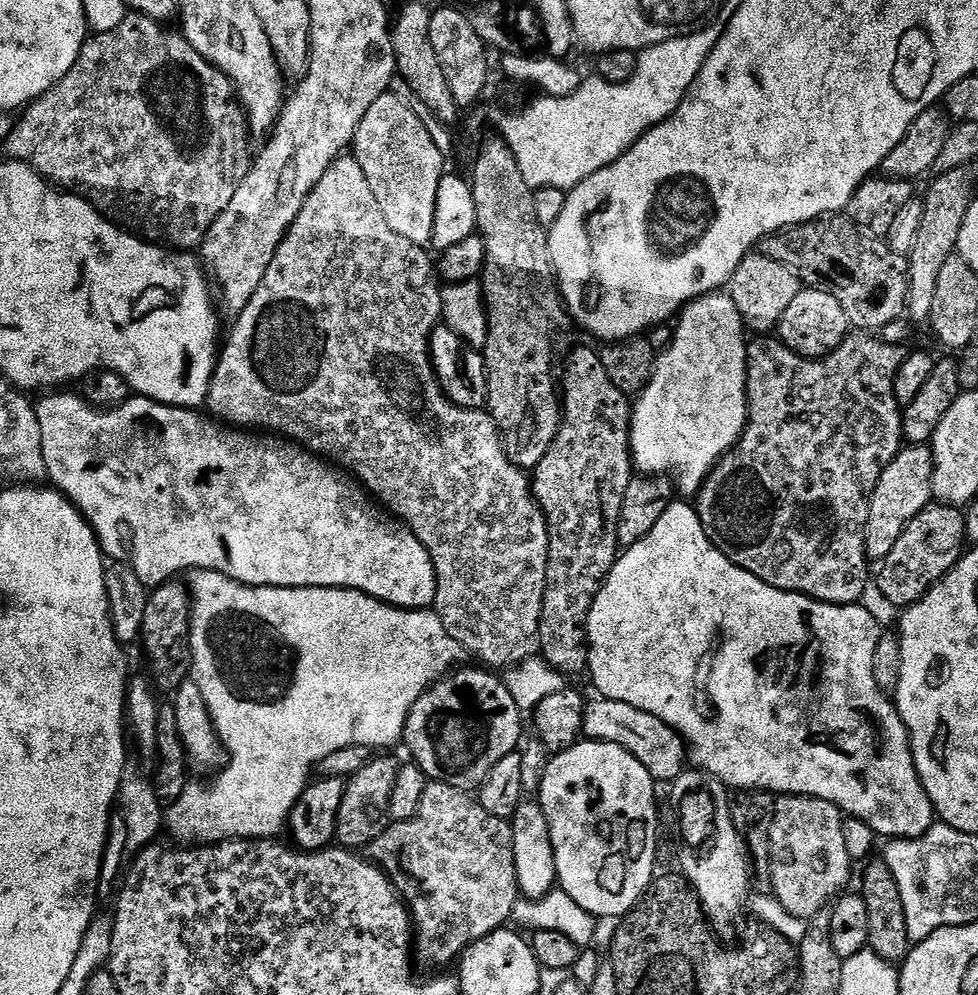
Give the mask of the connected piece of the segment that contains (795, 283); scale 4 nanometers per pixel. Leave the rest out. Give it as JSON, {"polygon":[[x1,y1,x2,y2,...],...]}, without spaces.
{"polygon":[[760,250,742,258,730,281,730,295,734,306,738,306,738,314,744,320,745,329,752,334,771,333,779,325,782,314,786,314,790,302,794,302,801,291,802,285,794,270,782,266,782,262,764,255]]}

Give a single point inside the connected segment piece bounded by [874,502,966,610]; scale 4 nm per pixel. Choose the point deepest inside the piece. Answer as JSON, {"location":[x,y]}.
{"location":[936,535]}

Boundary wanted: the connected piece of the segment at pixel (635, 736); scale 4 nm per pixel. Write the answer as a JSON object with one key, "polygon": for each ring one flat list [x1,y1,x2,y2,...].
{"polygon":[[589,699,584,706,583,735,587,739,622,746,622,750,634,754,634,758,638,758,638,762,646,766,652,779,657,782,663,782,663,780,674,782,679,778,680,773,686,768,686,745,676,731,666,726,666,722,654,718,654,714,646,710,638,710,626,702,595,699]]}

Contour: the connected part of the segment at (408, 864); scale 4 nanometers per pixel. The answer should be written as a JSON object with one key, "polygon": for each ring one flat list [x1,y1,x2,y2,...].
{"polygon":[[429,781,414,818,391,823,368,847,372,862,379,864,398,892,408,901,414,925,414,956,417,963,432,968,453,962,469,945,501,929,511,918,520,897,514,866,513,830,508,820,486,811,463,789]]}

